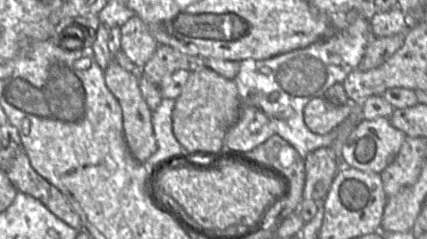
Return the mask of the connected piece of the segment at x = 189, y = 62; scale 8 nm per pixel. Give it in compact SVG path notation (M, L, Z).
M159 45L149 62L139 70L150 82L161 85L175 71L184 69L190 72L206 67L206 59L180 52L167 45Z

